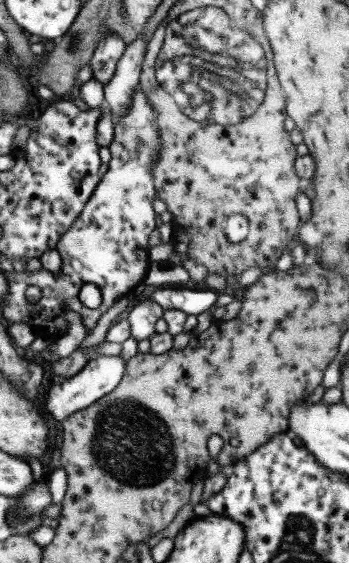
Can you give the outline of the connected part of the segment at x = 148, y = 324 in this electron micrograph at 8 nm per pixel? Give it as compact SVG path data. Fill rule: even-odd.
M145 299L135 305L130 311L130 336L138 341L153 336L156 332L156 322L163 316L164 308L151 299Z

